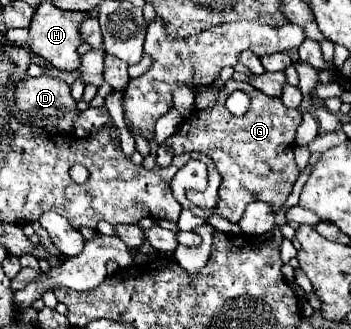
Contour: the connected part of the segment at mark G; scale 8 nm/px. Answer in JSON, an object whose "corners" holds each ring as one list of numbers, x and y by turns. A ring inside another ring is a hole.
{"corners":[[230,79,226,87,220,93,220,99,214,107,204,111,194,111,188,119,184,119,178,127,178,131,166,141,168,147,172,147,174,155,186,153,186,151,198,151,208,155,220,175,220,199,214,209,200,209,193,205,186,197,186,190,203,190,207,186,207,167,202,161,190,159,172,179,172,195,180,203,183,209,190,209,192,213,207,219,212,214,220,215,232,223,238,223,242,219,242,213,248,203,252,201,264,201,274,207,274,211,280,209,280,205,288,199,292,191,292,183,298,179,300,171,294,161,294,133,302,121,302,113,298,109,288,109,280,97,268,97,262,91,254,89,252,85,244,81],[232,91,244,91,250,97,250,109,242,117,234,117,226,107,224,101]]}

